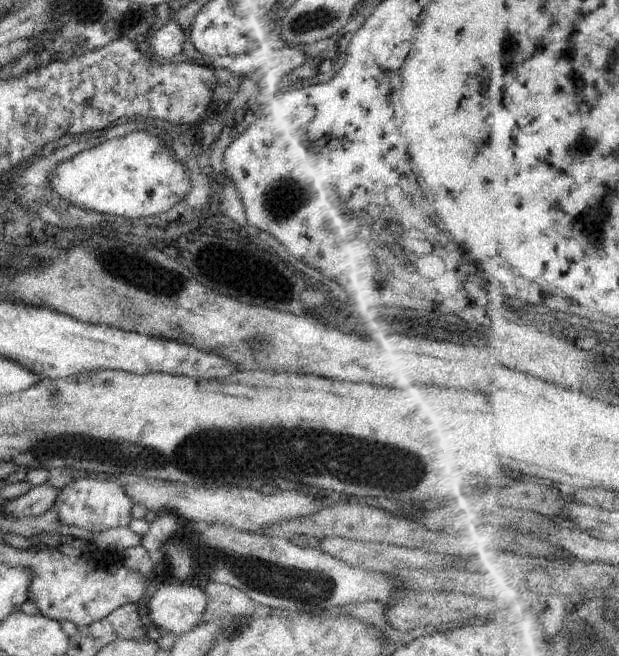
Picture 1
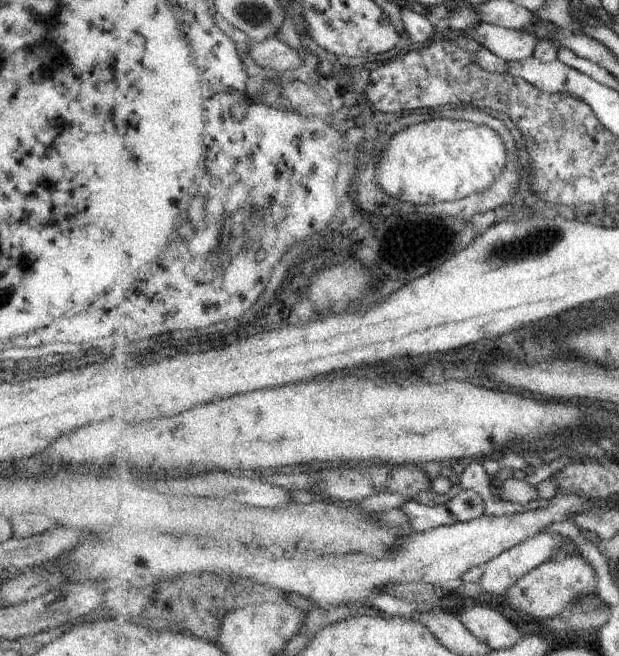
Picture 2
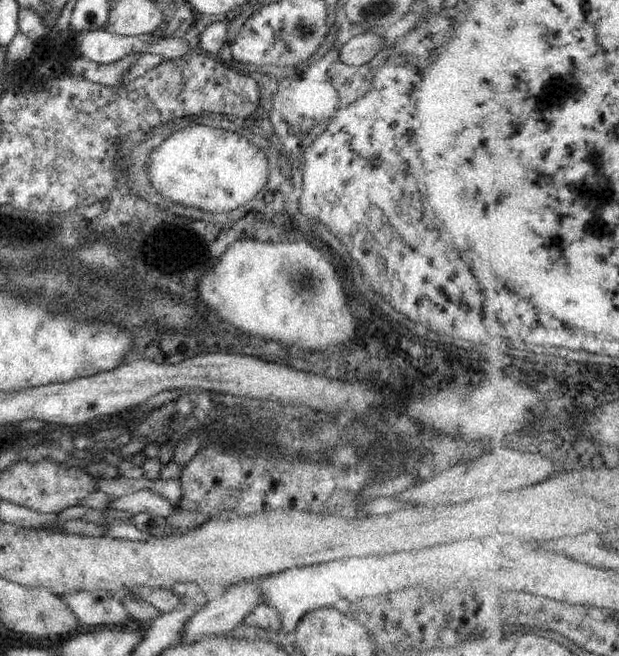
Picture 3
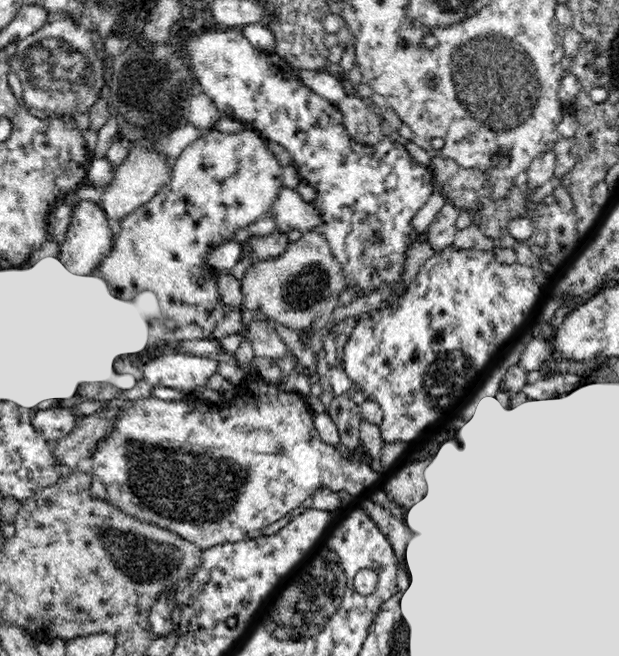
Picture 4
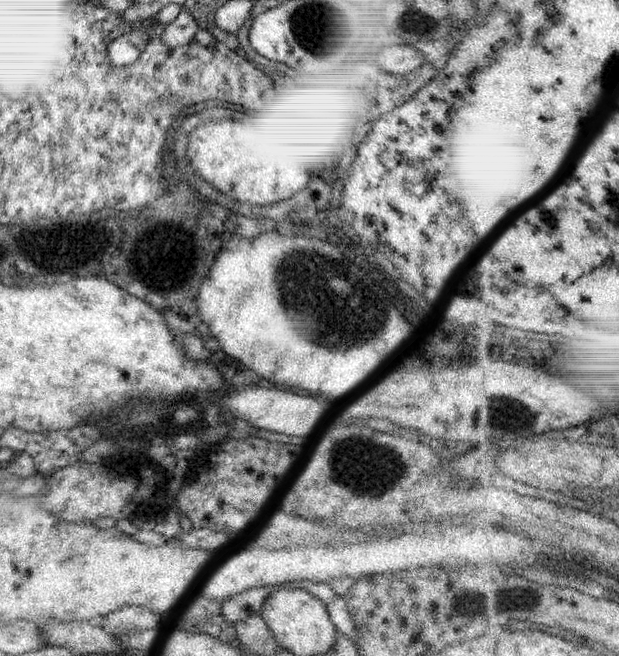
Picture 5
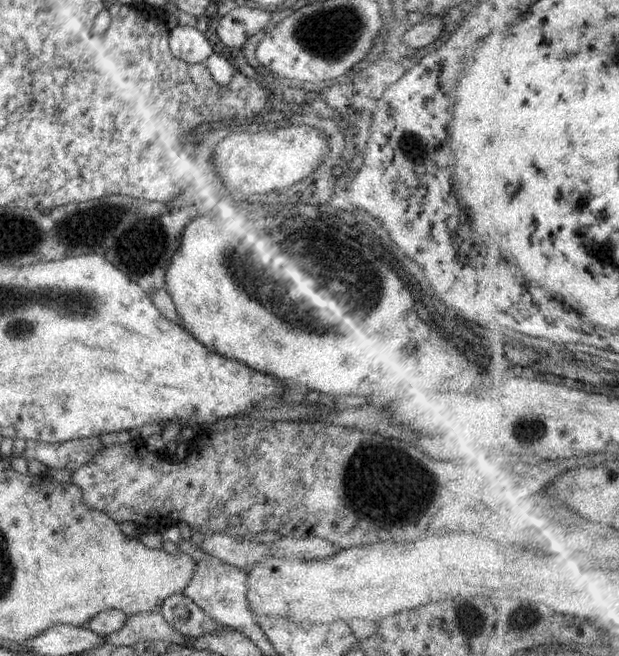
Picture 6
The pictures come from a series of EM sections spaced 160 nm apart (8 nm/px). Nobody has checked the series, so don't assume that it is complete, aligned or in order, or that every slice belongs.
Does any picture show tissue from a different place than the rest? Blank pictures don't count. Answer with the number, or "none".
4

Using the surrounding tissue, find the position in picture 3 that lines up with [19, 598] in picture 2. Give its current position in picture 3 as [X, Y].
[598, 606]

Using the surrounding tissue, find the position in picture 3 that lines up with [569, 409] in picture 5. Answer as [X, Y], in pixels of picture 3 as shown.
[587, 424]

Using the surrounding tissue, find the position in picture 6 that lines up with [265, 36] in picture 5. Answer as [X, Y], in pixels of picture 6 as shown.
[256, 40]

